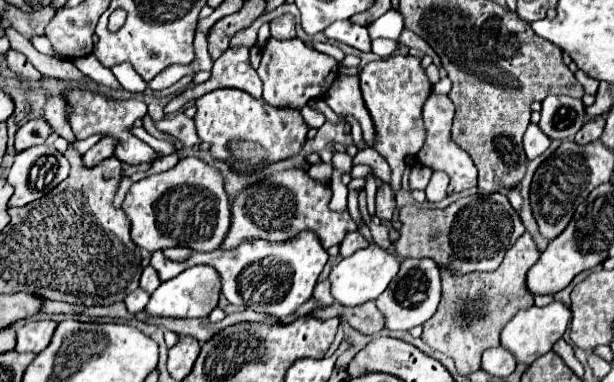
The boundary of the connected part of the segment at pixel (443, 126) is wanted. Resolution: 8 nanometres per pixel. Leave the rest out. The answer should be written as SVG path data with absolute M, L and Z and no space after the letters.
M431 93L423 105L423 119L425 119L425 129L427 129L427 141L425 141L423 149L419 151L419 163L427 165L435 171L445 171L449 175L452 188L447 189L448 195L475 187L477 185L477 169L475 169L471 157L451 141L451 123L453 123L451 99L447 95Z

